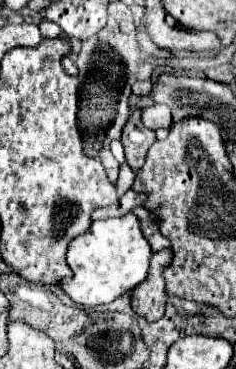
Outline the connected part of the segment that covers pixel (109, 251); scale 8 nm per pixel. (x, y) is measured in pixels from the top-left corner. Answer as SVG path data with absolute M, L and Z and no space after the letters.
M135 213L93 221L89 231L85 231L77 239L73 239L73 243L69 243L67 263L73 271L73 277L65 279L61 283L61 289L77 305L83 307L107 305L147 279L151 255L153 255L151 245L145 239L141 223L135 217Z

